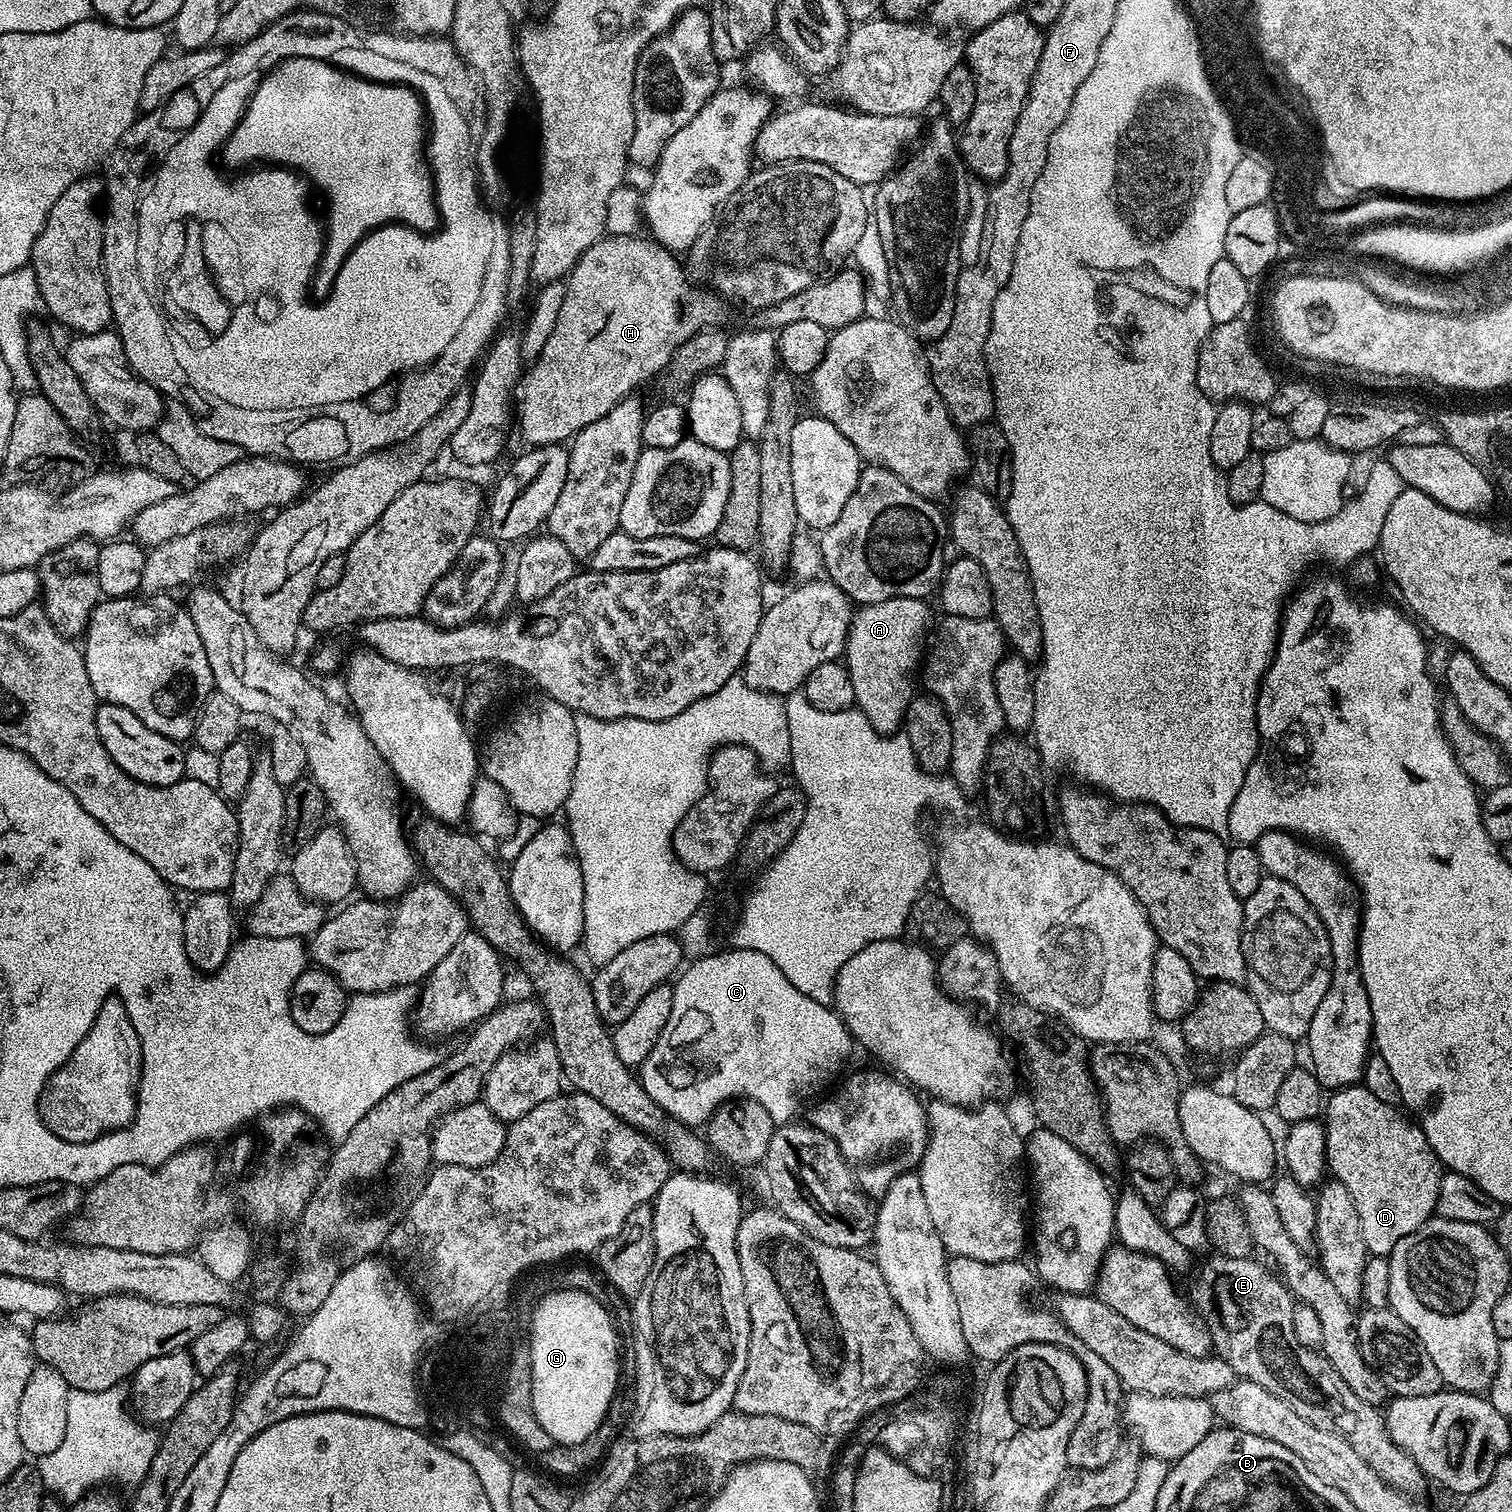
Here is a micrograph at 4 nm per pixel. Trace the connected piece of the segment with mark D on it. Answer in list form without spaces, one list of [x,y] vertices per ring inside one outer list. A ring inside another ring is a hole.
[[[1363,1086],[1335,1089],[1327,1097],[1322,1112],[1327,1171],[1342,1182],[1346,1190],[1350,1190],[1350,1198],[1354,1198],[1354,1206],[1358,1210],[1358,1222],[1362,1222],[1362,1242],[1366,1242],[1373,1256],[1389,1256],[1406,1234],[1414,1234],[1414,1230],[1432,1219],[1438,1202],[1442,1175],[1440,1159],[1434,1154],[1430,1142],[1426,1142],[1426,1134],[1419,1123],[1412,1121],[1411,1124],[1407,1118],[1397,1105],[1374,1098],[1374,1094]]]

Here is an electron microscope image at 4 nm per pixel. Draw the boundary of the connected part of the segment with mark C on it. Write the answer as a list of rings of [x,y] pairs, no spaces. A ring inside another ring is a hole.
[[[735,946],[729,947],[729,949],[729,952],[714,953],[715,951],[713,951],[711,954],[693,959],[692,965],[688,969],[685,967],[675,977],[672,984],[674,1006],[670,1010],[670,1018],[666,1022],[654,1050],[650,1050],[646,1062],[638,1069],[640,1085],[646,1090],[646,1094],[650,1094],[650,1098],[654,1098],[654,1102],[658,1102],[658,1106],[662,1106],[662,1110],[668,1112],[669,1116],[689,1126],[707,1125],[708,1119],[724,1103],[741,1098],[762,1102],[762,1106],[766,1106],[766,1110],[770,1110],[770,1118],[776,1125],[787,1124],[797,1119],[796,1111],[799,1110],[803,1100],[811,1101],[817,1095],[815,1092],[819,1088],[826,1087],[831,1082],[832,1076],[839,1074],[840,1067],[847,1062],[848,1055],[851,1054],[852,1048],[854,1049],[854,1041],[848,1032],[848,1027],[845,1026],[837,1012],[829,1005],[814,1002],[814,998],[802,994],[802,990],[798,990],[798,986],[794,986],[794,982],[790,982],[790,978],[786,978],[786,974],[782,974],[782,970],[778,970],[778,966],[774,966],[774,962],[770,962],[770,958],[766,958],[766,954],[762,954],[758,950]]]

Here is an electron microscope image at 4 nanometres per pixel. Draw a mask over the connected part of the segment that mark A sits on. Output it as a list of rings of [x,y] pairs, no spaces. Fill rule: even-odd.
[[[890,598],[886,602],[857,607],[852,613],[842,660],[850,674],[850,682],[854,682],[855,707],[878,733],[899,731],[917,691],[918,669],[930,636],[928,619],[932,612],[928,603],[924,598]]]

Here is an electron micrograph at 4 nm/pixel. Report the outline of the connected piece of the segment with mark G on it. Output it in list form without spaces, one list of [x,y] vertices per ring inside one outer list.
[[[562,1289],[540,1304],[536,1315],[536,1370],[532,1373],[532,1409],[546,1434],[560,1446],[586,1442],[605,1423],[620,1380],[620,1352],[616,1349],[614,1316],[599,1299],[578,1289]]]

